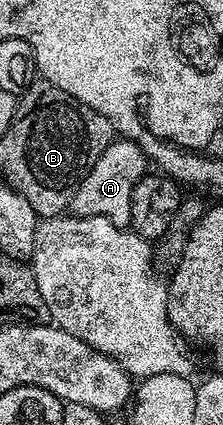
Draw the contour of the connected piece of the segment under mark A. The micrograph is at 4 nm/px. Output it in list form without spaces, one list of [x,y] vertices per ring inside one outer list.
[[[126,140],[112,141],[111,146],[105,148],[105,152],[97,160],[97,164],[93,164],[90,172],[80,180],[70,209],[84,218],[99,216],[108,218],[115,226],[130,227],[131,205],[137,195],[135,185],[148,173],[149,159],[138,144]]]

